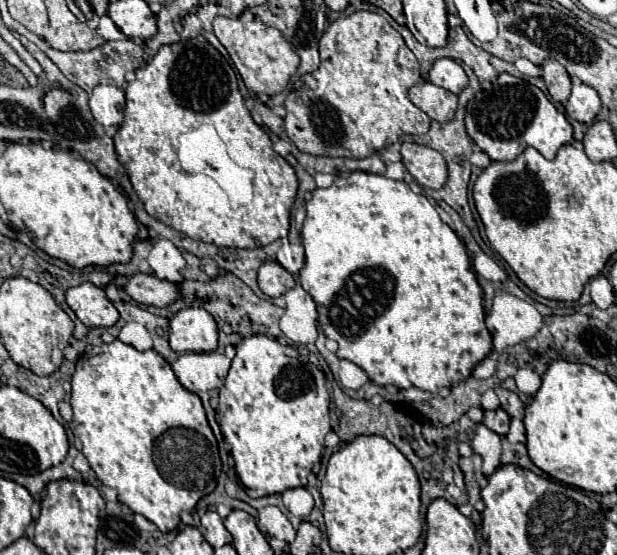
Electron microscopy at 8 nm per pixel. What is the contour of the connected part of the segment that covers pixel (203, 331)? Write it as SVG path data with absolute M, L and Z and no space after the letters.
M201 307L181 309L169 321L169 345L177 353L207 353L217 349L217 323Z

